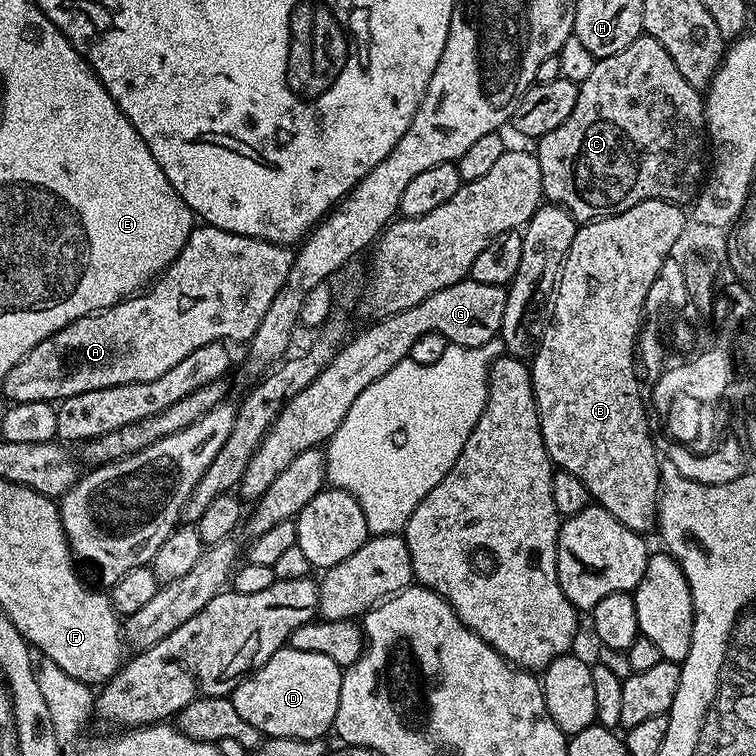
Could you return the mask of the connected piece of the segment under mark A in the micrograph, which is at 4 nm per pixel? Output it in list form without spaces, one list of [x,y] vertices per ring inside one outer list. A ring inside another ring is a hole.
[[[211,226],[193,227],[178,258],[160,273],[155,282],[139,294],[103,308],[101,312],[78,318],[58,329],[50,338],[38,342],[34,350],[27,352],[8,371],[2,388],[12,404],[59,402],[74,394],[86,394],[86,390],[102,390],[106,386],[122,386],[130,382],[154,382],[154,378],[162,378],[162,374],[178,366],[188,354],[194,354],[194,350],[207,344],[228,340],[247,342],[258,330],[262,318],[266,318],[274,294],[282,290],[293,259],[293,249],[282,244],[230,234]]]

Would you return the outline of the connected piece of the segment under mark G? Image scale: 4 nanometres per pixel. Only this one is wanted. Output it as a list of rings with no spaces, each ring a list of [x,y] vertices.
[[[465,278],[454,286],[446,286],[446,290],[438,290],[438,294],[430,294],[430,298],[418,302],[418,306],[410,306],[410,310],[402,310],[398,314],[387,316],[385,320],[369,323],[370,326],[365,332],[360,332],[357,336],[355,333],[337,352],[336,357],[329,362],[326,370],[322,370],[322,374],[314,378],[314,382],[310,382],[306,390],[300,390],[294,398],[290,398],[290,402],[286,402],[286,406],[278,414],[276,421],[268,428],[268,433],[264,435],[264,441],[258,446],[254,458],[250,458],[250,466],[246,466],[246,474],[240,479],[238,485],[239,495],[245,501],[259,500],[260,495],[270,486],[270,482],[274,482],[274,478],[278,478],[278,474],[282,474],[282,470],[286,470],[286,466],[290,466],[290,462],[298,458],[298,454],[311,448],[327,445],[334,430],[342,426],[342,418],[346,418],[350,406],[354,406],[354,398],[358,398],[358,394],[362,394],[362,390],[366,390],[370,382],[378,382],[378,378],[382,378],[386,370],[394,370],[398,362],[407,360],[410,346],[414,346],[414,342],[422,338],[422,334],[437,332],[446,337],[449,344],[458,346],[482,346],[486,342],[497,339],[502,326],[502,314],[506,314],[507,297],[507,287],[499,284],[483,284],[477,280]]]

